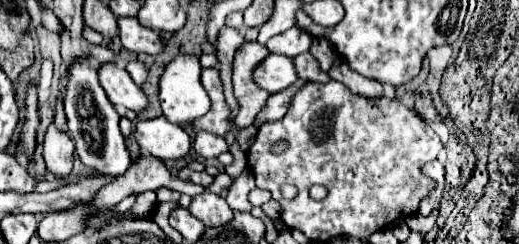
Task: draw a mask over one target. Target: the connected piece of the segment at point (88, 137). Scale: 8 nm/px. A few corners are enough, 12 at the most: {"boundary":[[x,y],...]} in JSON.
{"boundary":[[88,59],[70,67],[68,131],[88,169],[124,175],[120,115]]}

